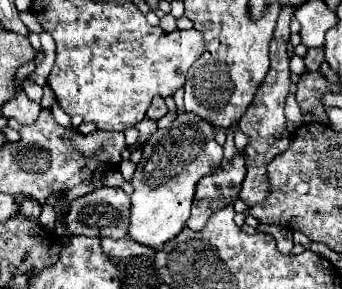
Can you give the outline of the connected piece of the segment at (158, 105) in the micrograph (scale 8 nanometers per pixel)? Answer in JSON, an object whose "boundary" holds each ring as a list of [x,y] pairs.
{"boundary":[[[154,97],[154,99],[152,99],[152,105],[148,107],[146,117],[152,119],[152,121],[158,121],[158,119],[162,119],[166,113],[168,113],[168,109],[166,109],[166,105],[164,105],[164,99],[162,99],[162,97]]]}

